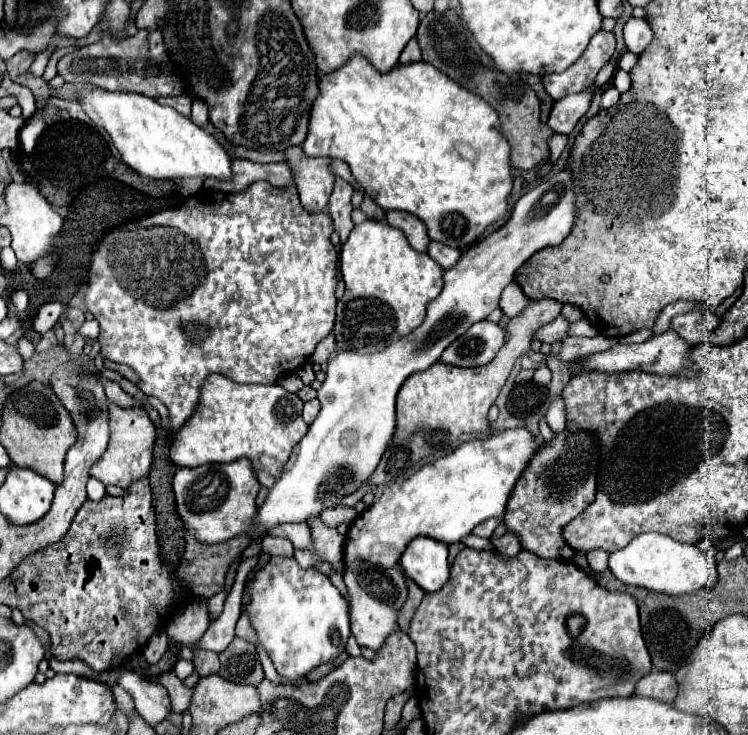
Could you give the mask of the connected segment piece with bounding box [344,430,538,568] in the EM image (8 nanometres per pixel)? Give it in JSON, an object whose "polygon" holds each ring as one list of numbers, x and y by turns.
{"polygon":[[506,430,500,434,494,434,492,438,486,440,468,440,460,448,456,448,452,454,422,466,414,476,410,476,402,484,392,484,384,490,380,500,376,500,372,506,368,506,362,514,352,520,348,534,346,534,346,556,344,556,344,566,350,566,352,562,368,562,374,566,384,566,392,568,398,566,400,556,404,554,404,548,408,546,410,540,416,536,428,536,434,540,440,540,444,544,458,544,462,542,474,526,494,518,502,516,508,496,520,478,522,470,526,464,532,460,534,452,538,450,536,438,526,432,526,430]]}

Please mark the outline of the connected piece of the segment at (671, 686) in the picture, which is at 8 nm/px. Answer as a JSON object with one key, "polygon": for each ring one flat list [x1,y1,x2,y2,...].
{"polygon":[[652,670,648,676,638,680,634,694,672,704,676,700,676,680,670,672]]}

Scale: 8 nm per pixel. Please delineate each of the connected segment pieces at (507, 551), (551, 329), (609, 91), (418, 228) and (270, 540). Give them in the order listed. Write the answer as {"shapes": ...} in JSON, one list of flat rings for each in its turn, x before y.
{"shapes":[[[506,532,500,540,496,540,496,542,492,542,492,544,494,544,494,546,496,546,496,550,498,550,498,552,502,552,504,556,514,558,514,556,520,552,520,542,518,542,516,538,518,538,516,534]],[[558,316,554,322,538,328,538,330,534,332,534,340,540,340,540,342,544,342,544,344,560,342,560,340,564,340,566,336,568,336,568,322,566,322,562,316]],[[614,86,606,88,604,94,602,94,602,110,608,110,608,108,616,106,618,100,620,100,620,92,618,92]],[[388,210,386,212,386,220,388,220,390,226,396,226,396,228,400,228,406,234,408,244,414,250,426,252,426,246,428,246,430,238,426,234,426,228,422,226,422,222,416,216,412,216,408,212,400,212,400,210]],[[264,536,262,538,262,556,270,556,270,558,292,558,294,556,292,542,286,540,286,538]]]}

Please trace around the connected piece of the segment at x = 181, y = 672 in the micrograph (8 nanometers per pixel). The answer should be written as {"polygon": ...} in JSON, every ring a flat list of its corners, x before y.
{"polygon":[[180,658,180,662,176,662,176,666,174,666,174,674,176,674,180,680,186,680,188,676,192,676,192,672,194,672,194,666,192,666,190,660,182,660,182,658]]}

